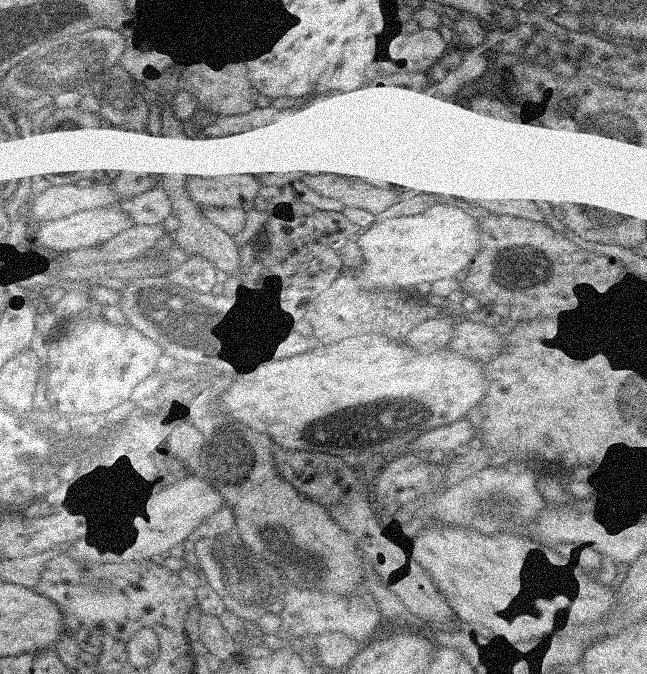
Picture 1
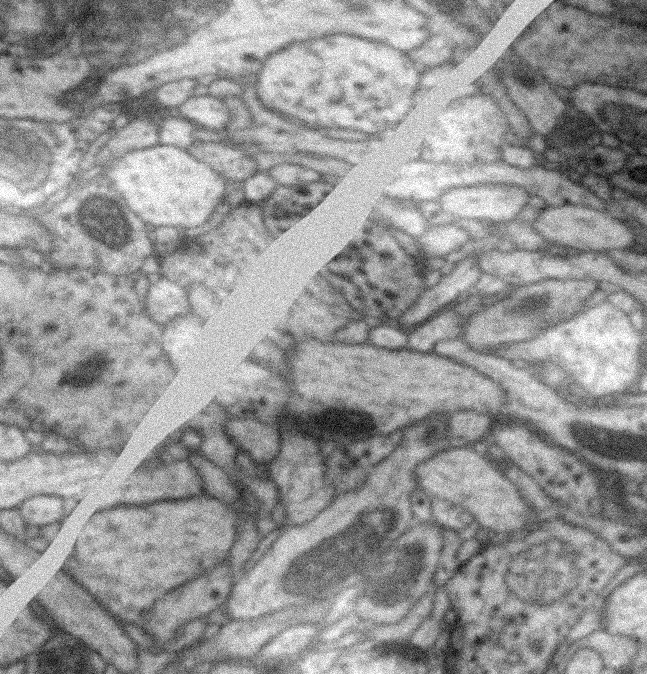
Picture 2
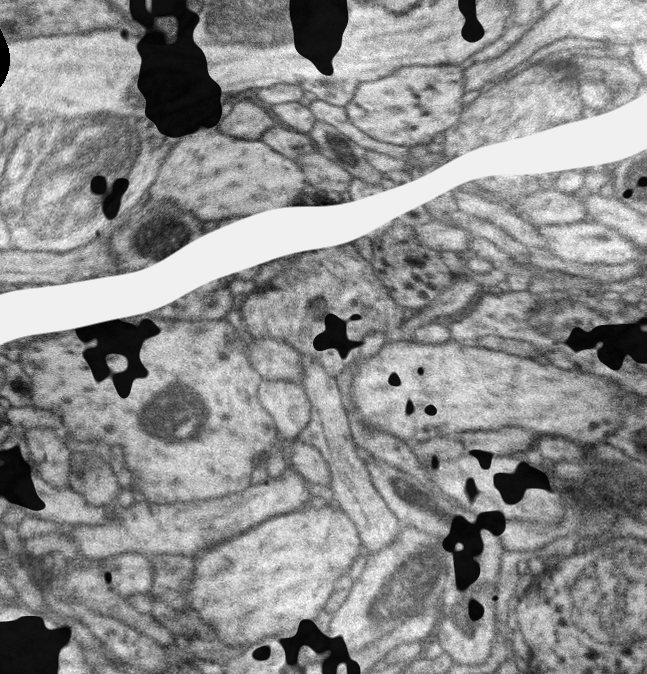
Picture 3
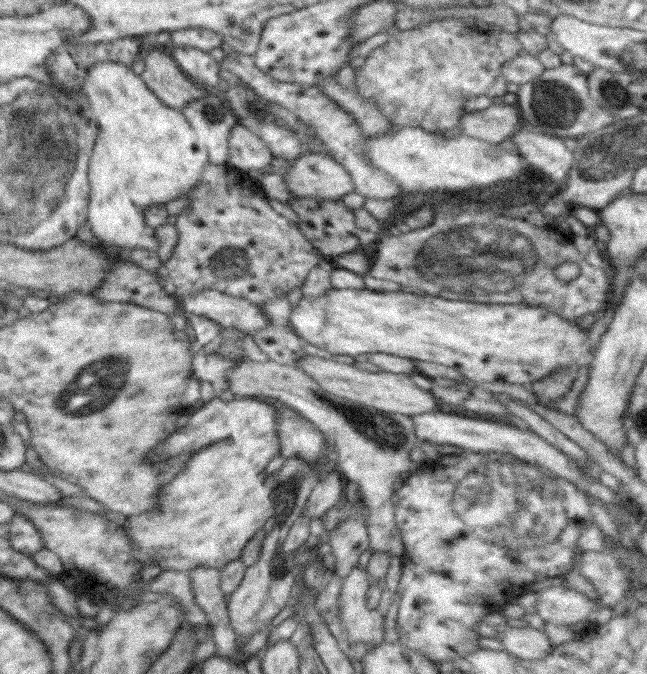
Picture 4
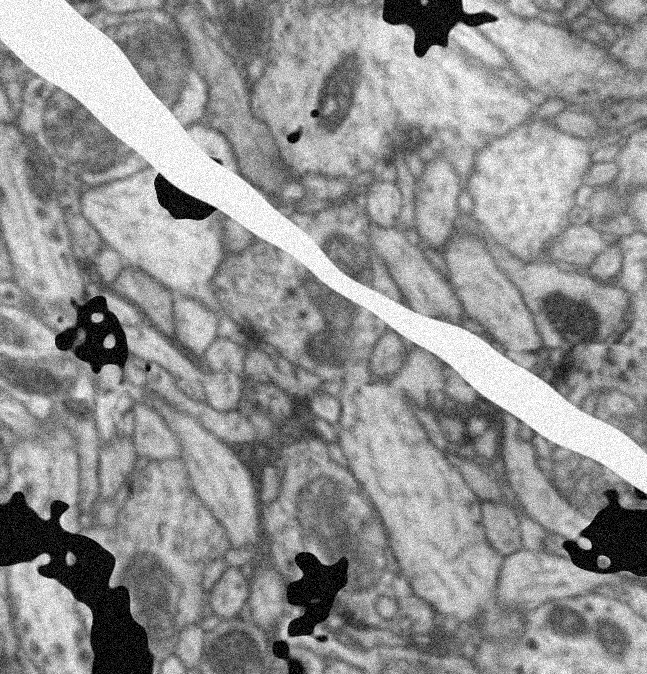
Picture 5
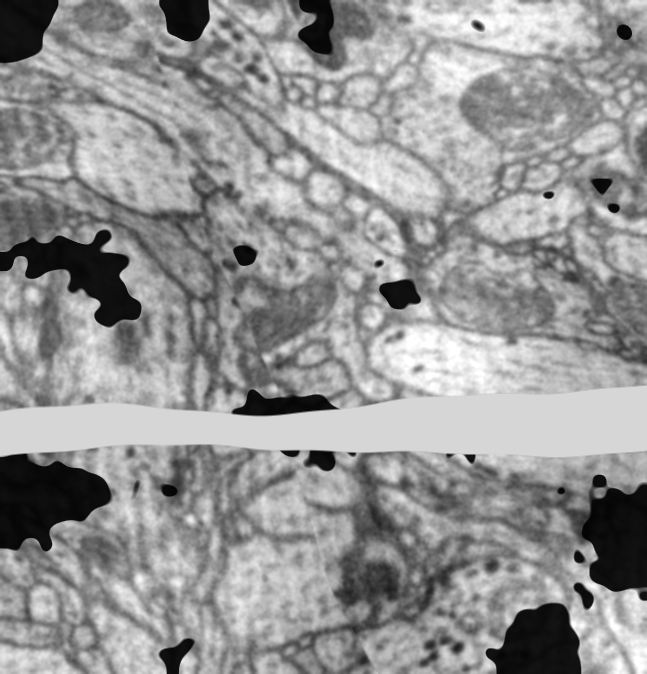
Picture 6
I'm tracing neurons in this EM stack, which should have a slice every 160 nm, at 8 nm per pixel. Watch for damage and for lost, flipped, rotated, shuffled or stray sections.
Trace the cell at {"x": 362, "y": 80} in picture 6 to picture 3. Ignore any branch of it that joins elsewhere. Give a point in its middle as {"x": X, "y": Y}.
{"x": 612, "y": 4}

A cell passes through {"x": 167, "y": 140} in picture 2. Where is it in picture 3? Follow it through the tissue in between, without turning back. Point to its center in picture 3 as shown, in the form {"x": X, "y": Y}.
{"x": 291, "y": 144}

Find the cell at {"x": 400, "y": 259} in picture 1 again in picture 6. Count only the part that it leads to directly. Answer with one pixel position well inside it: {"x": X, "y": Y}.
{"x": 135, "y": 168}

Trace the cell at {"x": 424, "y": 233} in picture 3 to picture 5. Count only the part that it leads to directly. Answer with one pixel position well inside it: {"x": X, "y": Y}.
{"x": 222, "y": 388}

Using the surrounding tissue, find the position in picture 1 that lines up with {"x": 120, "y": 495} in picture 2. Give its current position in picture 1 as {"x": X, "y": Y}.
{"x": 519, "y": 524}

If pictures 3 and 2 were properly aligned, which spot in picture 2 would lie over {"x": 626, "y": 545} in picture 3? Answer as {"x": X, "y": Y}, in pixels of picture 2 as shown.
{"x": 555, "y": 526}

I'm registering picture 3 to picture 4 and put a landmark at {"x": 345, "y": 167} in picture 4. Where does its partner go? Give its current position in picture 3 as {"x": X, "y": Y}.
{"x": 435, "y": 227}

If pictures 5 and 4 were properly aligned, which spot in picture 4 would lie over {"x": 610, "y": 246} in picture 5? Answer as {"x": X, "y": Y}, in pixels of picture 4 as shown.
{"x": 320, "y": 494}

